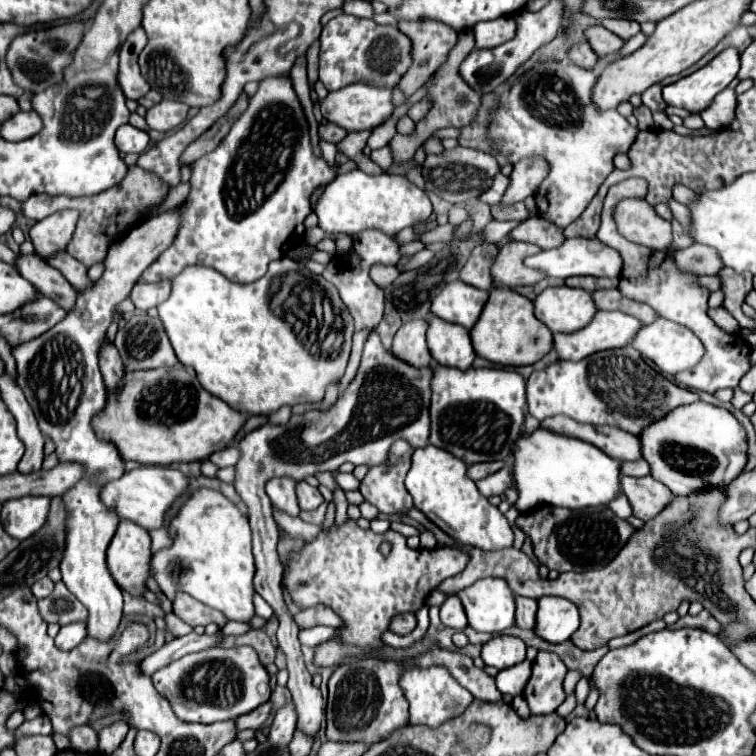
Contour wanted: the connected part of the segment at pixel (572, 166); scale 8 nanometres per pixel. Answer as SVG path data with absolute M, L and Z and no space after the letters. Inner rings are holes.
M538 61L516 81L504 103L494 111L488 125L492 151L504 155L512 165L526 157L544 157L550 165L546 179L534 193L538 213L558 225L572 223L592 201L608 173L614 171L614 155L626 153L638 129L618 109L598 109L594 103L596 69L584 69L564 61ZM550 69L550 71L542 71ZM526 79L536 81L526 81Z

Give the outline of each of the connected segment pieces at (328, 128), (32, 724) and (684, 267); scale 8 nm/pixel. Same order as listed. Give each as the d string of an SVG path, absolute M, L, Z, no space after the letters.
M326 123L326 125L320 125L320 135L326 139L326 141L332 141L332 143L340 143L348 131L344 127L338 127L336 123Z
M44 715L32 719L32 721L24 721L16 731L14 731L14 737L20 739L20 737L26 737L26 735L50 735L50 723L48 719L44 719Z
M698 243L686 249L678 249L674 253L674 261L680 271L686 271L690 275L716 275L716 271L720 271L722 267L720 259L716 259L716 253L710 251L710 247Z

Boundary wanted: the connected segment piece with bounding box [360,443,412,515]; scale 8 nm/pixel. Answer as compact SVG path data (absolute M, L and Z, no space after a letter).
M396 443L396 447L392 447L392 455L408 455L408 459L400 459L394 467L372 467L360 483L360 493L366 501L378 507L380 513L400 515L412 507L412 497L404 487L412 451L408 451L408 443Z

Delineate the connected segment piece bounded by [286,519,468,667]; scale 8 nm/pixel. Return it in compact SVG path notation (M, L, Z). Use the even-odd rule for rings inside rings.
M348 519L342 527L322 531L312 543L302 547L290 563L286 587L300 607L324 603L344 619L342 639L322 643L316 649L318 667L338 665L348 655L380 647L380 635L388 629L394 615L418 611L426 603L430 591L434 591L440 581L464 571L466 563L468 555L462 551L448 547L434 551L410 549L406 539L392 529L376 535L372 529L364 531L356 521ZM384 541L392 545L388 555L380 553L380 545Z

